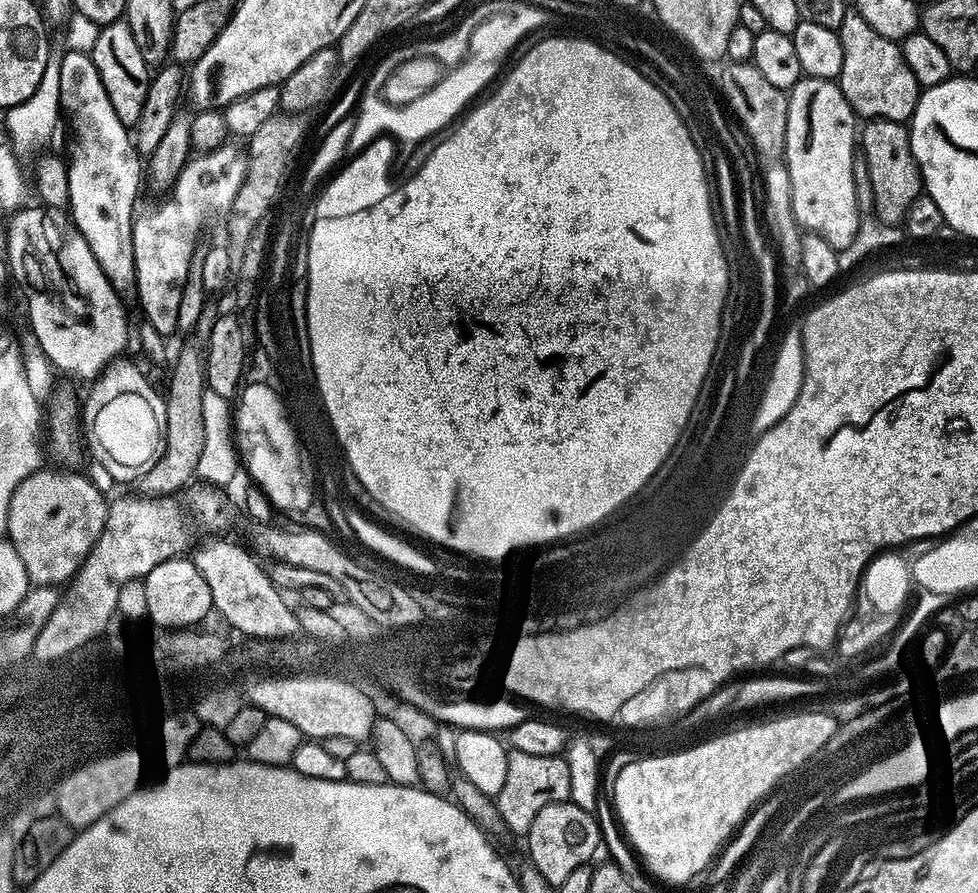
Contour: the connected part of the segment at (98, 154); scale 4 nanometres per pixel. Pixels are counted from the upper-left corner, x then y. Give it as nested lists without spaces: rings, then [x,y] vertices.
[[[69,49],[60,57],[60,78],[58,79],[59,104],[61,115],[68,128],[66,136],[66,163],[68,165],[67,181],[70,182],[70,198],[68,208],[70,219],[86,238],[86,246],[94,258],[98,258],[98,266],[102,266],[102,274],[114,286],[114,290],[125,301],[136,300],[136,267],[134,266],[134,242],[132,241],[132,226],[136,212],[136,195],[142,188],[144,164],[138,153],[133,137],[114,112],[110,98],[102,78],[98,75],[98,68],[89,53]]]

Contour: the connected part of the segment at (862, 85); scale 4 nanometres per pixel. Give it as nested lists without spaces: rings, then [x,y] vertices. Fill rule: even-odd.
[[[849,10],[846,18],[842,18],[838,31],[842,42],[842,70],[838,83],[852,111],[857,117],[868,120],[911,121],[922,89],[910,72],[910,66],[906,66],[899,43],[882,38],[878,30],[870,30],[870,22],[854,10]]]

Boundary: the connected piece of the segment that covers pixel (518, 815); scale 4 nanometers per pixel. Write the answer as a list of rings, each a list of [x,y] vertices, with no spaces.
[[[512,750],[508,753],[506,786],[494,799],[509,833],[517,832],[520,838],[524,838],[527,837],[530,826],[534,826],[534,818],[538,818],[546,806],[563,804],[570,794],[570,766],[563,755],[538,758],[538,754],[522,754]]]

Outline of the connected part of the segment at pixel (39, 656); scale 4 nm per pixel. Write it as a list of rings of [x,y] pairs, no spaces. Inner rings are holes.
[[[135,494],[136,496],[124,496],[121,500],[112,500],[108,506],[106,526],[98,538],[98,542],[88,551],[88,557],[84,559],[80,569],[76,571],[70,583],[63,589],[58,606],[54,614],[42,626],[42,634],[34,642],[31,655],[37,661],[60,661],[64,656],[70,656],[71,652],[78,650],[86,642],[90,642],[105,633],[112,620],[117,615],[116,603],[118,602],[118,590],[126,586],[131,580],[143,580],[162,562],[185,555],[192,544],[192,520],[184,509],[184,504],[175,495],[149,496],[147,494]]]

